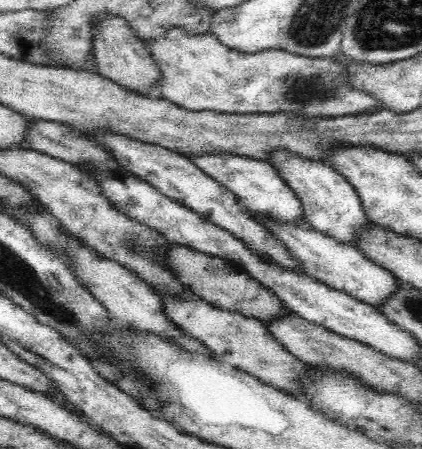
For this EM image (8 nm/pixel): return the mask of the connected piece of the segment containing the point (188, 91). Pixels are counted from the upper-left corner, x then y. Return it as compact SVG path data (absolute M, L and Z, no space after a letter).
M181 27L171 28L159 39L143 41L143 45L160 68L161 78L157 80L156 85L161 89L161 98L181 109L215 110L227 114L285 112L292 115L293 112L298 112L302 116L320 118L359 115L381 109L380 102L375 98L345 83L345 67L333 61L332 57L311 58L277 49L243 54L227 48L211 30L197 34L189 33Z

